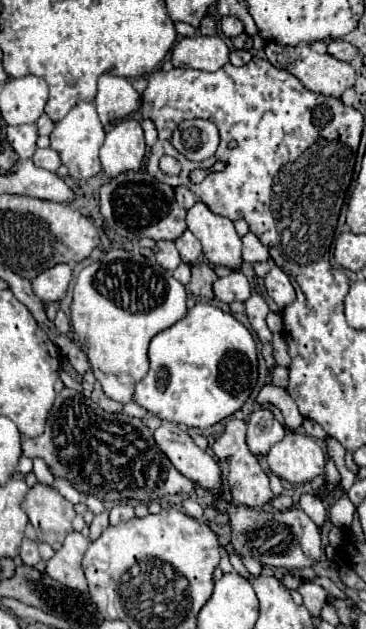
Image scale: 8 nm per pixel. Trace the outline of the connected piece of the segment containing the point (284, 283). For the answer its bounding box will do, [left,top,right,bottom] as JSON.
[264,266,296,310]

